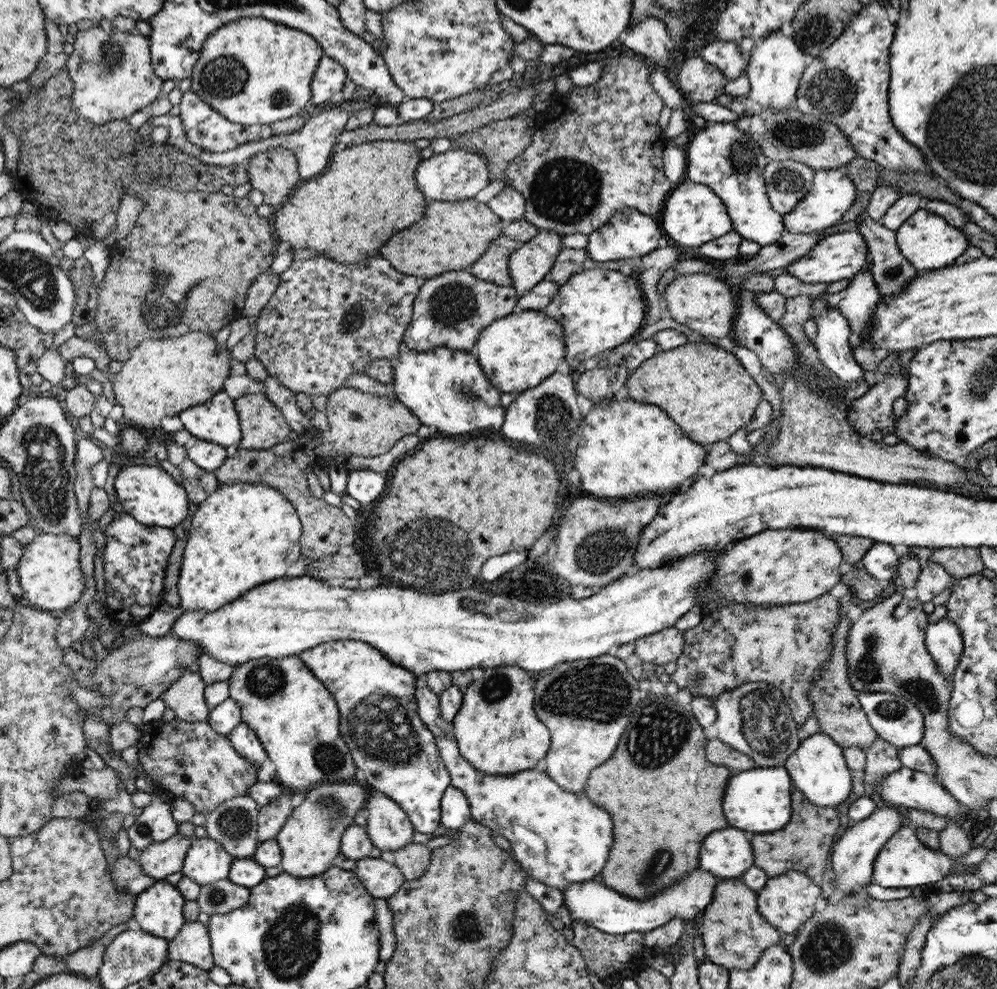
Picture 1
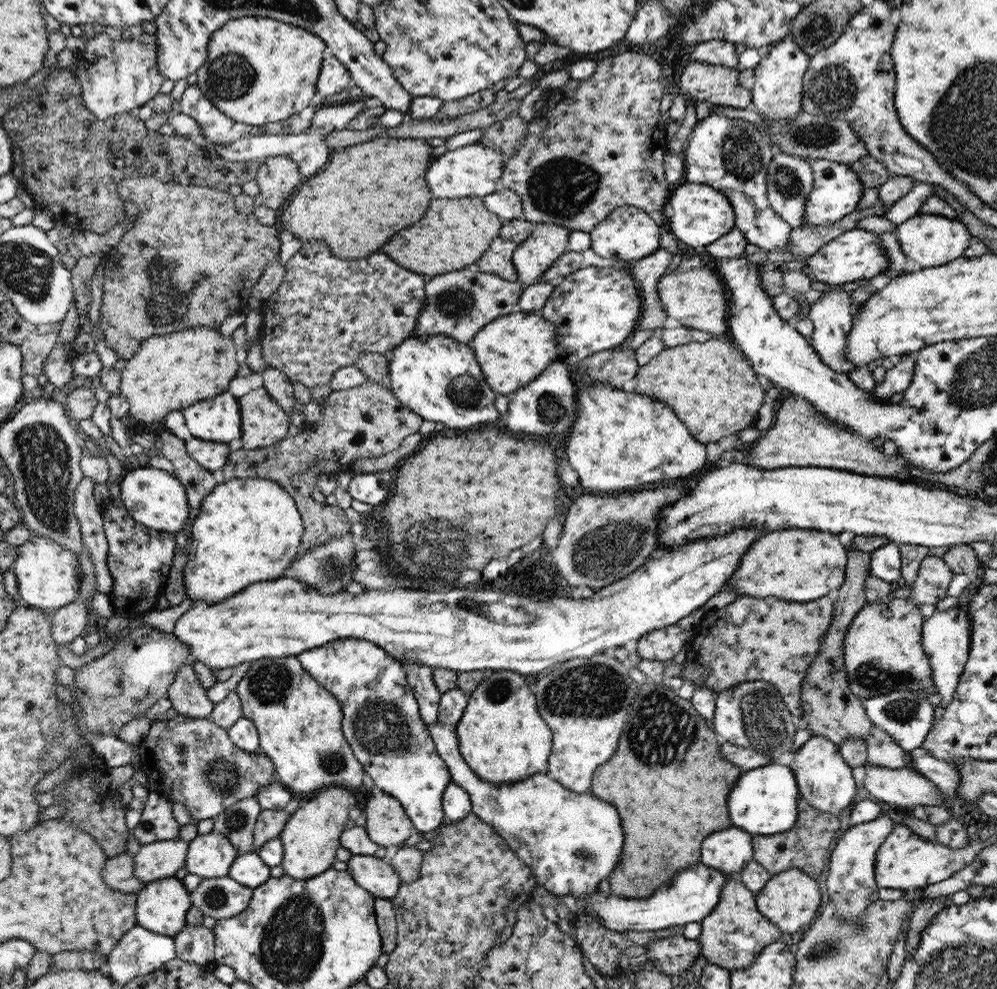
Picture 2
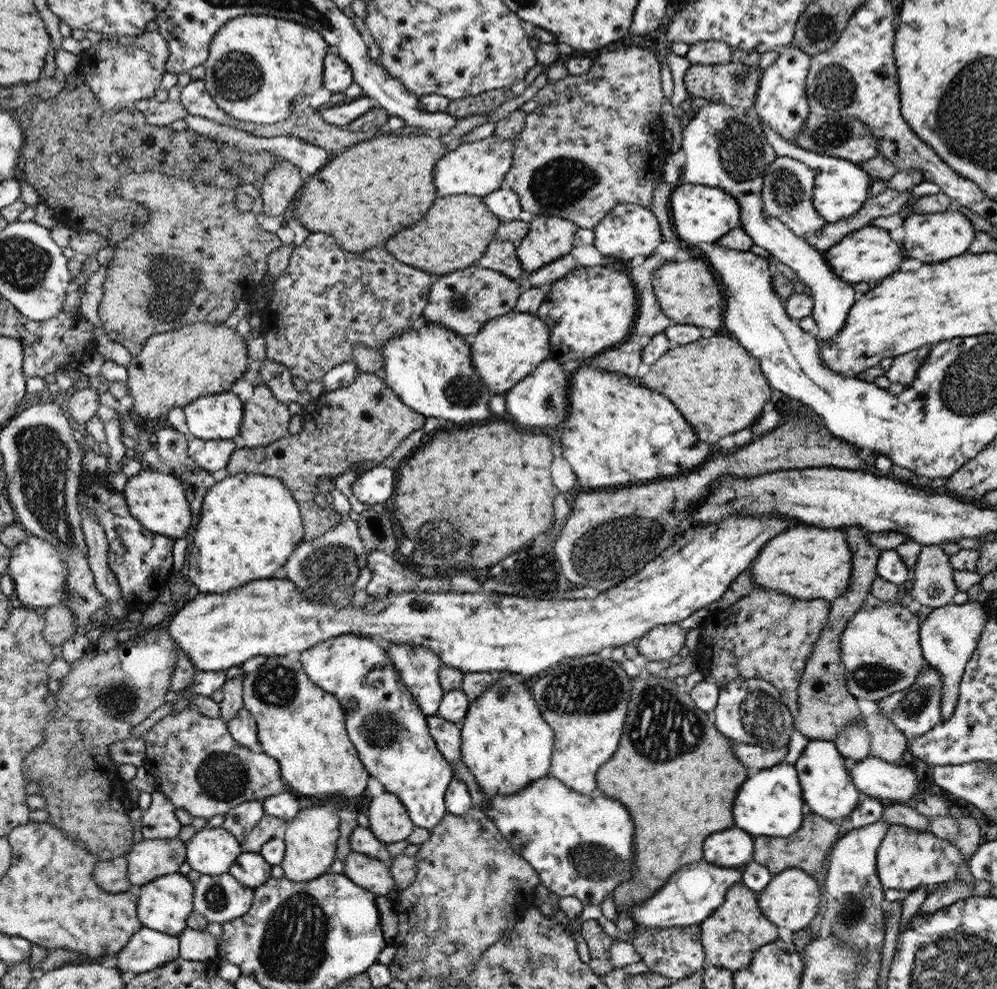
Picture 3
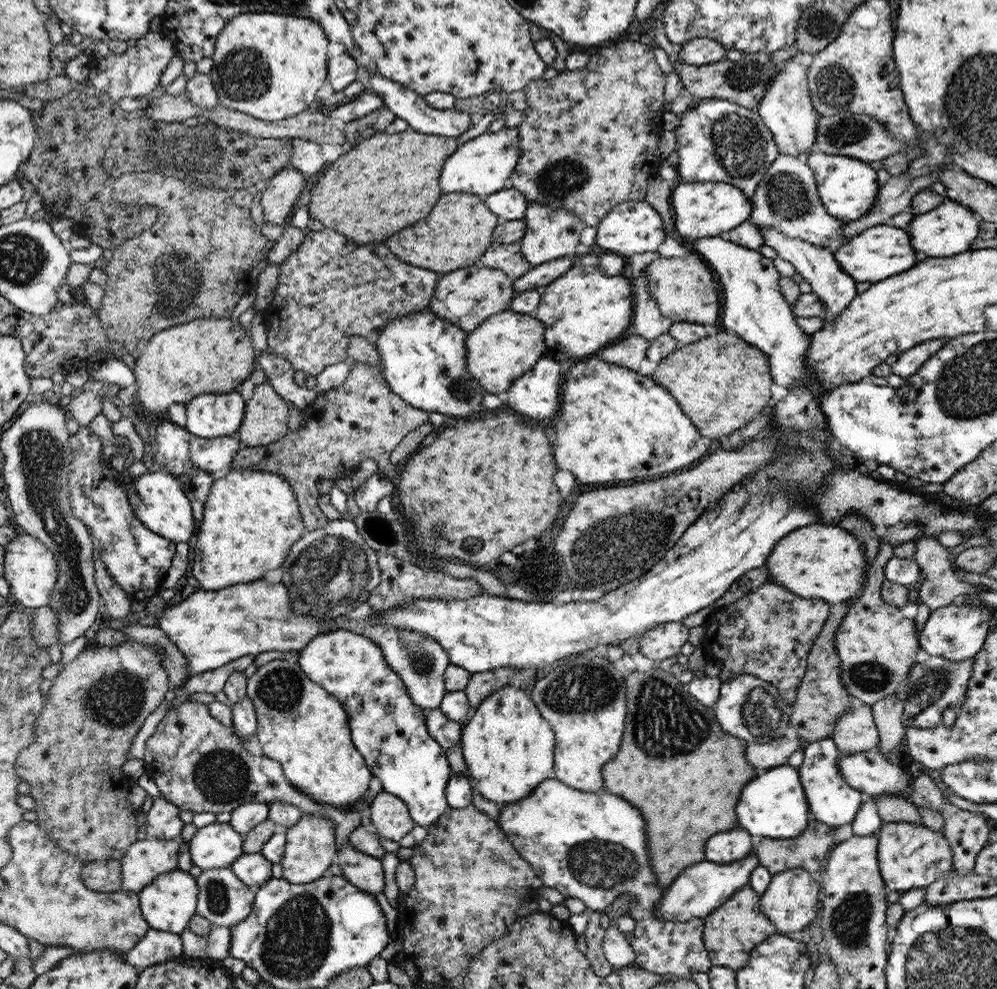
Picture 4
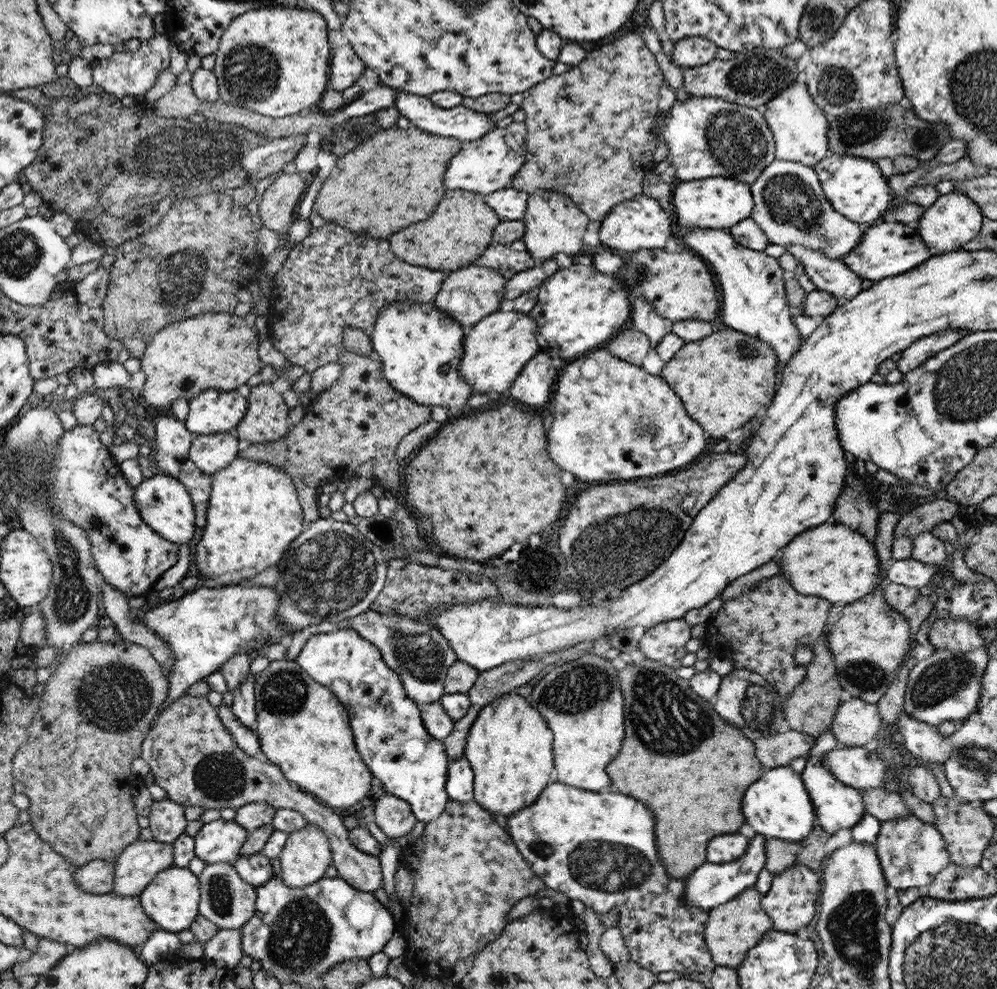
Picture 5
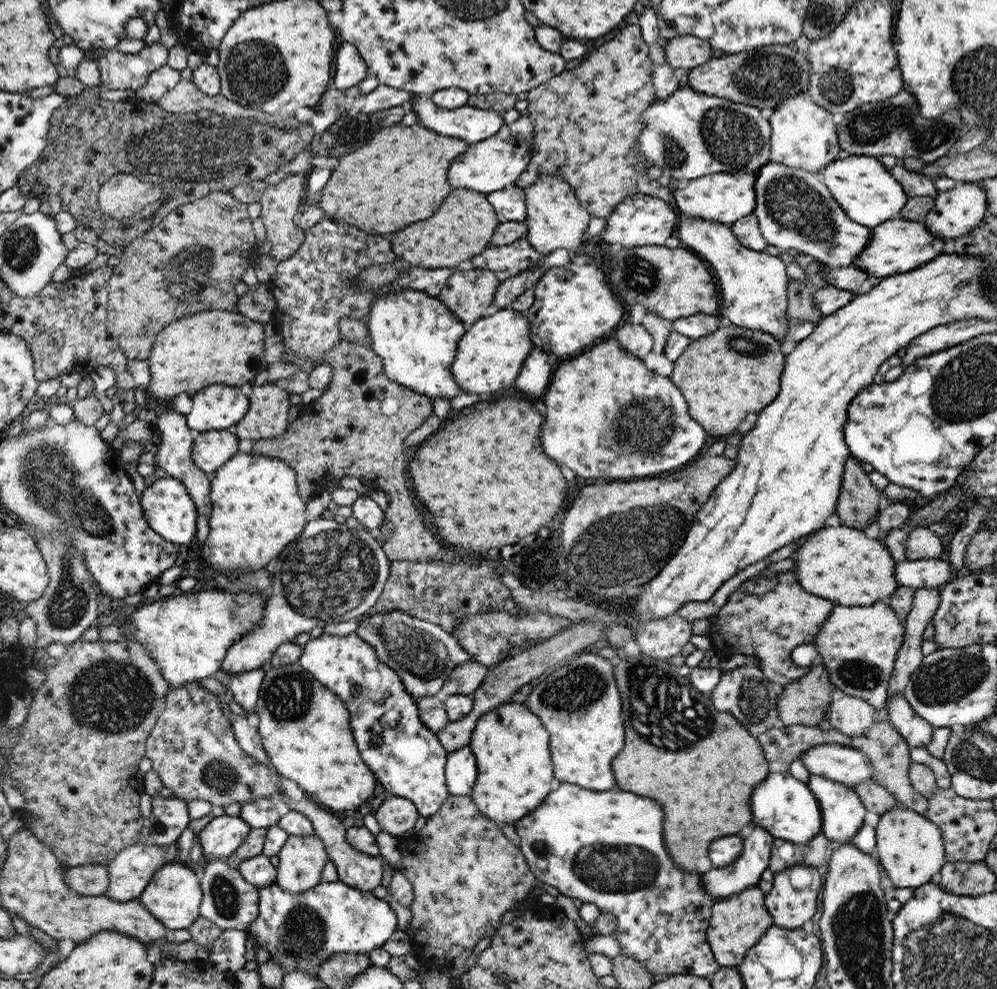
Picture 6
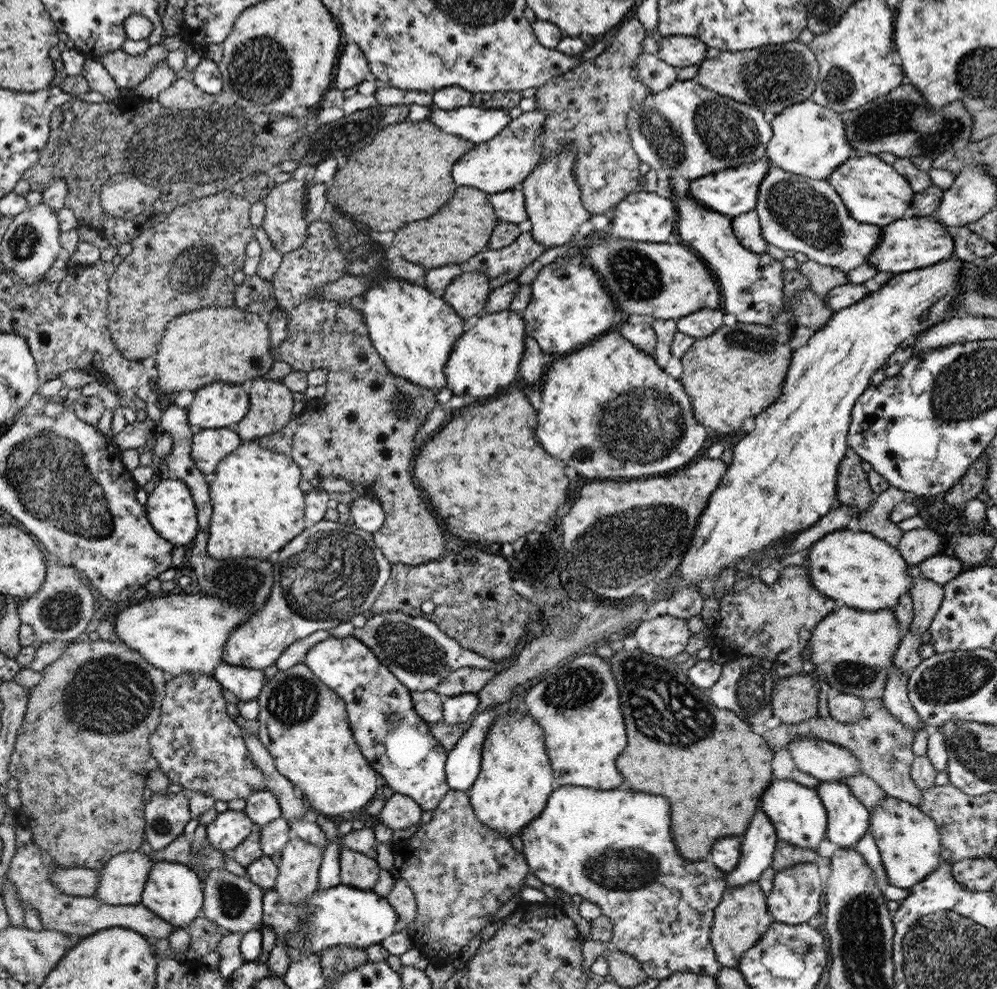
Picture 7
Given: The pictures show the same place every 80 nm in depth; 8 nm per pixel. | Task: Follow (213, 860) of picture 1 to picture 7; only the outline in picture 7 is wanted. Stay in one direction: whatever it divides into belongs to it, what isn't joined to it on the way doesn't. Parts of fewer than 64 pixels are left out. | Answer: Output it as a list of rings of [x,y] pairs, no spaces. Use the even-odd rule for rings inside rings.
[[[226,810],[210,822],[206,828],[207,840],[212,847],[222,852],[236,849],[243,844],[256,829],[251,817],[244,811]]]

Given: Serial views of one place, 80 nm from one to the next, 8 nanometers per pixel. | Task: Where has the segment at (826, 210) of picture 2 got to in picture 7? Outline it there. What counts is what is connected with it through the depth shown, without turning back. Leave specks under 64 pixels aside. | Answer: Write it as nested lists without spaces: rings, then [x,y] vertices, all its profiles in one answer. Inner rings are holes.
[[[859,154],[842,162],[827,181],[844,201],[852,218],[868,225],[886,226],[907,216],[916,192],[894,167],[875,154]]]

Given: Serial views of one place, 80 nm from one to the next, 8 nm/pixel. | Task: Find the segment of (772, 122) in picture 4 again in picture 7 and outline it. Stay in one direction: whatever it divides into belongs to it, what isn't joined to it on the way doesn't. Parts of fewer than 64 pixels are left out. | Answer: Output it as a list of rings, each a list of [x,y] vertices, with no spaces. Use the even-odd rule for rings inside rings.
[[[812,100],[796,103],[781,110],[771,122],[771,127],[773,137],[767,144],[766,154],[771,164],[792,174],[827,180],[837,166],[858,155],[845,137],[844,123],[839,113]]]

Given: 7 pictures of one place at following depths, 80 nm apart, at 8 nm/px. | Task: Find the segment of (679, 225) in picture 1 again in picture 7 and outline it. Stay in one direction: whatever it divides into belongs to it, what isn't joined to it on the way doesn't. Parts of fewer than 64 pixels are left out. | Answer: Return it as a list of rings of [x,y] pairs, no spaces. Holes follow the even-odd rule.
[[[765,154],[756,162],[749,162],[736,168],[730,167],[726,170],[691,180],[687,188],[687,194],[691,194],[691,198],[695,202],[714,212],[719,212],[730,219],[736,218],[740,214],[755,210],[758,202],[759,184],[763,181],[764,175],[772,165],[769,156]]]

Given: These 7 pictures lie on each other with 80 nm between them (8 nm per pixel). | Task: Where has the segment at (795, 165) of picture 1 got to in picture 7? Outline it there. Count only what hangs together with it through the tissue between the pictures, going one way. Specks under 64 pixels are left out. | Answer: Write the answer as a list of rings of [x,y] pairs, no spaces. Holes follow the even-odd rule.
[[[772,165],[759,184],[755,212],[759,216],[761,233],[767,244],[782,250],[802,252],[810,260],[849,271],[867,262],[867,256],[879,245],[880,226],[868,225],[852,218],[827,180],[789,173]]]

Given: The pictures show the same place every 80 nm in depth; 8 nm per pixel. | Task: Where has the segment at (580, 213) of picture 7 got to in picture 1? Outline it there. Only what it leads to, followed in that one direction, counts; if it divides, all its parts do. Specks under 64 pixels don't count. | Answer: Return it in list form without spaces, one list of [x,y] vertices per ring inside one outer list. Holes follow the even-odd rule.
[[[540,229],[539,233],[523,243],[511,254],[510,273],[513,277],[512,287],[519,296],[532,291],[554,268],[561,246],[559,231]]]

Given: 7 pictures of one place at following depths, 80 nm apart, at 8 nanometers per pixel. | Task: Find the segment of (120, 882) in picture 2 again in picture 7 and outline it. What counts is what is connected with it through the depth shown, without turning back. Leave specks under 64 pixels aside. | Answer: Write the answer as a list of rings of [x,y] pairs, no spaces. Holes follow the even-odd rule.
[[[56,867],[51,871],[52,882],[61,891],[76,897],[94,897],[100,884],[99,871],[88,867]]]

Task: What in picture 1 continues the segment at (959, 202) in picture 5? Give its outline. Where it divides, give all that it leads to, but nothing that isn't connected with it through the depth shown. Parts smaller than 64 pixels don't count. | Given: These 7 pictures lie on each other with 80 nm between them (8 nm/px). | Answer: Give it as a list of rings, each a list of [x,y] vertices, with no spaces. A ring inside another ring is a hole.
[[[923,207],[913,212],[896,230],[897,245],[915,269],[936,270],[952,265],[969,247],[960,228],[950,226],[942,217]]]

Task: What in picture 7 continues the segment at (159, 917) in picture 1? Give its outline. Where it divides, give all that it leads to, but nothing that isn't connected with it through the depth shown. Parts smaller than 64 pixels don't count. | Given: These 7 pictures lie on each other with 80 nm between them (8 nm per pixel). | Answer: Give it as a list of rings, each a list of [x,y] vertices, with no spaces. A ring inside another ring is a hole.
[[[155,861],[152,865],[147,886],[143,890],[141,904],[155,912],[160,918],[168,920],[176,928],[186,928],[203,911],[204,890],[199,874],[190,867],[176,862]]]

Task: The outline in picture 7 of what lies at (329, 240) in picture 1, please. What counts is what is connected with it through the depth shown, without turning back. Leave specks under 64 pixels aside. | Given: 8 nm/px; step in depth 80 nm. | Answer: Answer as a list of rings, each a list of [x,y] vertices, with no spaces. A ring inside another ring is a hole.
[[[427,119],[392,124],[369,139],[366,148],[347,155],[346,164],[338,169],[332,185],[327,187],[327,202],[338,206],[339,210],[346,211],[351,218],[358,219],[370,231],[396,232],[406,222],[430,218],[442,204],[448,202],[448,198],[452,198],[456,184],[450,172],[459,158],[475,146],[476,143],[471,140],[460,135],[448,134]]]

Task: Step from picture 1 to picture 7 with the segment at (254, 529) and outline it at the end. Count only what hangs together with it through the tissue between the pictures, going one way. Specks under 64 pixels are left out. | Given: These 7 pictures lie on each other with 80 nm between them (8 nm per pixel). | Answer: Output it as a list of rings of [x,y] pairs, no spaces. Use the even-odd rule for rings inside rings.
[[[257,440],[248,445],[241,444],[230,453],[214,472],[216,480],[211,486],[215,517],[207,542],[208,553],[214,558],[242,558],[248,556],[267,561],[272,552],[282,552],[286,544],[294,540],[304,530],[304,490],[301,487],[302,471],[298,463],[286,454],[268,450]]]

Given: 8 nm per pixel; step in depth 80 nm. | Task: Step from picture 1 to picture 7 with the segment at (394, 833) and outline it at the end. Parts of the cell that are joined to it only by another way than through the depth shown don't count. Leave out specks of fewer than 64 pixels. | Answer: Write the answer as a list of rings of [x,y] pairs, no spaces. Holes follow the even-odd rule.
[[[404,794],[394,795],[390,799],[384,800],[377,807],[377,821],[382,822],[392,831],[404,830],[418,824],[422,816],[422,807],[414,799]]]

